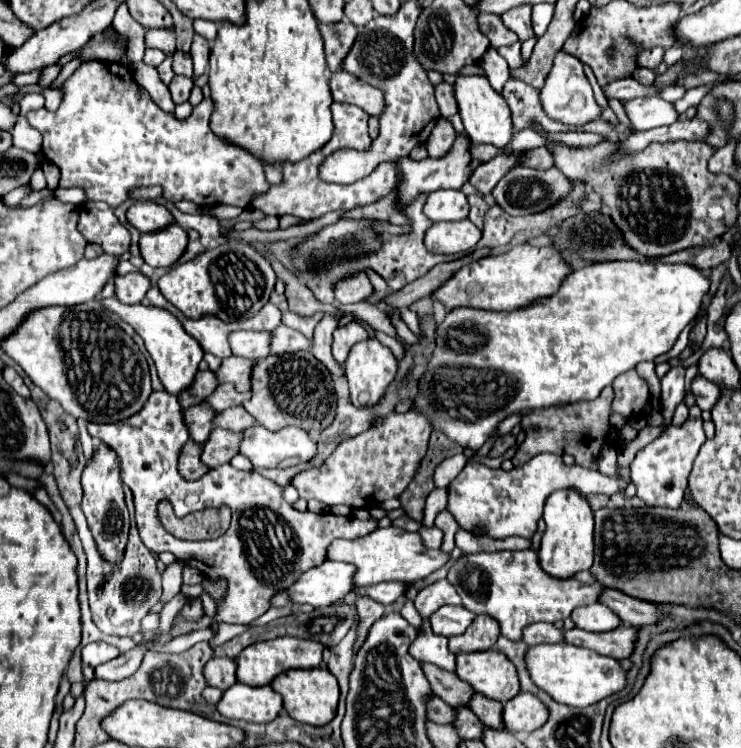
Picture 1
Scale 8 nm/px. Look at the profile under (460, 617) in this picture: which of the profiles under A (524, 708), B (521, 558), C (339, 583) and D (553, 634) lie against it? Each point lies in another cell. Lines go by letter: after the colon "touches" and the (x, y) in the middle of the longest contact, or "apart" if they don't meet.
A: apart
B: touches (468, 609)
C: apart
D: apart

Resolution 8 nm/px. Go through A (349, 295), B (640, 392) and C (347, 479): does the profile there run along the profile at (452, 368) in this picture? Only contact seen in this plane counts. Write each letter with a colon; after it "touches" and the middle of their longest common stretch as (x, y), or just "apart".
A: apart
B: touches (622, 373)
C: touches (428, 417)

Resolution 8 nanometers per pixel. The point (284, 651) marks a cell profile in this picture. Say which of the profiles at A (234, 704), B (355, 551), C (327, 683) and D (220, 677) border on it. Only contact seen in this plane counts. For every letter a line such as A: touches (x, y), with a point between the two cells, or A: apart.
A: touches (252, 685)
B: apart
C: touches (294, 668)
D: touches (236, 669)

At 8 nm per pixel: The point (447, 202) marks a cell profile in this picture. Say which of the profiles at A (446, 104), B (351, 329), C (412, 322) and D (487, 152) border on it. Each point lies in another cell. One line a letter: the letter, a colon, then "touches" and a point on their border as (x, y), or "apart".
A: apart
B: apart
C: apart
D: apart

